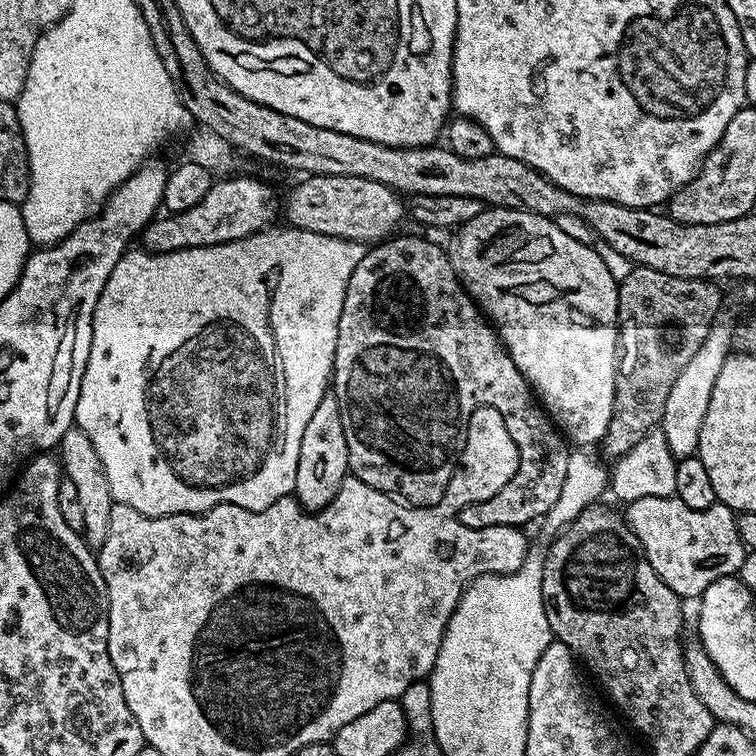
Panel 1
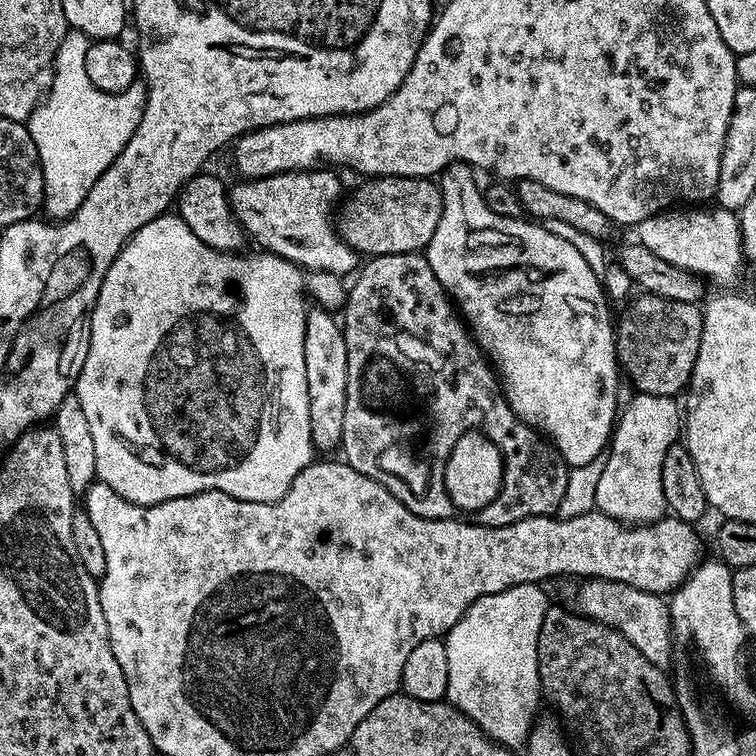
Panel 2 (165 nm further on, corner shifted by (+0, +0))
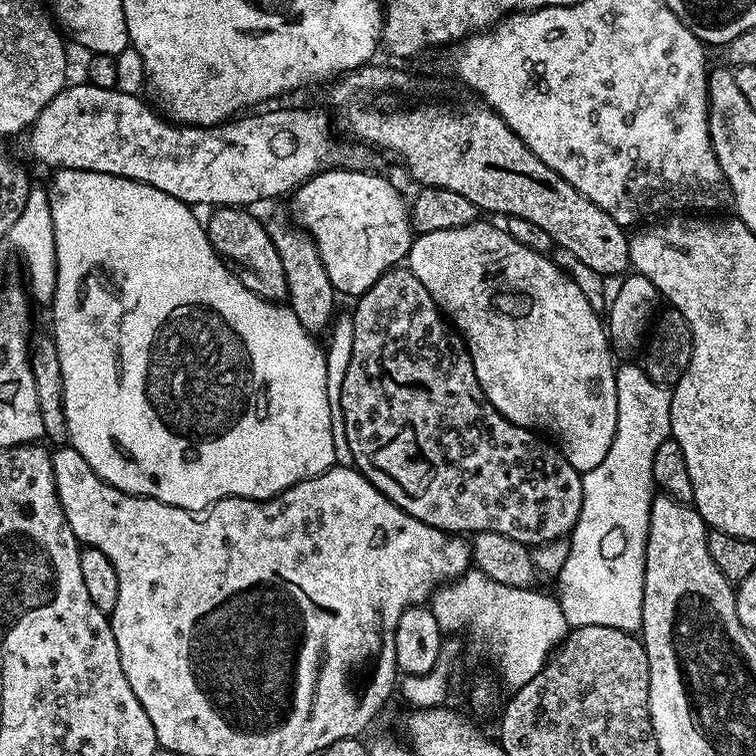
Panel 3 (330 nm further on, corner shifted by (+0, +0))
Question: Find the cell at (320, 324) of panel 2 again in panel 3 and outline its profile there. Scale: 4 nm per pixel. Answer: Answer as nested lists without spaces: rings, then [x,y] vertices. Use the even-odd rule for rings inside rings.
[[[291,219],[268,220],[266,227],[274,242],[274,250],[278,250],[278,258],[282,258],[282,270],[286,270],[286,286],[288,287],[287,307],[302,322],[308,332],[319,334],[333,323],[338,310],[336,299],[338,293],[326,274],[326,266],[318,254],[312,237],[297,226]],[[289,220],[289,221],[288,221]]]

